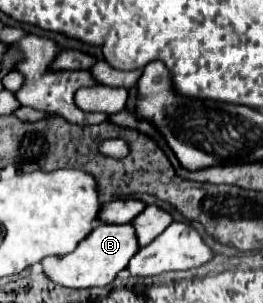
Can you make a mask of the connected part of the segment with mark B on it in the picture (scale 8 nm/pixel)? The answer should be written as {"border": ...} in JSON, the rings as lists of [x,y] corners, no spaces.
{"border":[[[101,223],[91,231],[89,239],[83,239],[75,251],[63,255],[63,257],[49,257],[43,259],[45,273],[51,281],[63,285],[63,287],[105,287],[109,285],[119,271],[123,271],[129,265],[129,259],[139,251],[139,241],[135,235],[135,227],[131,223],[122,225]]]}

